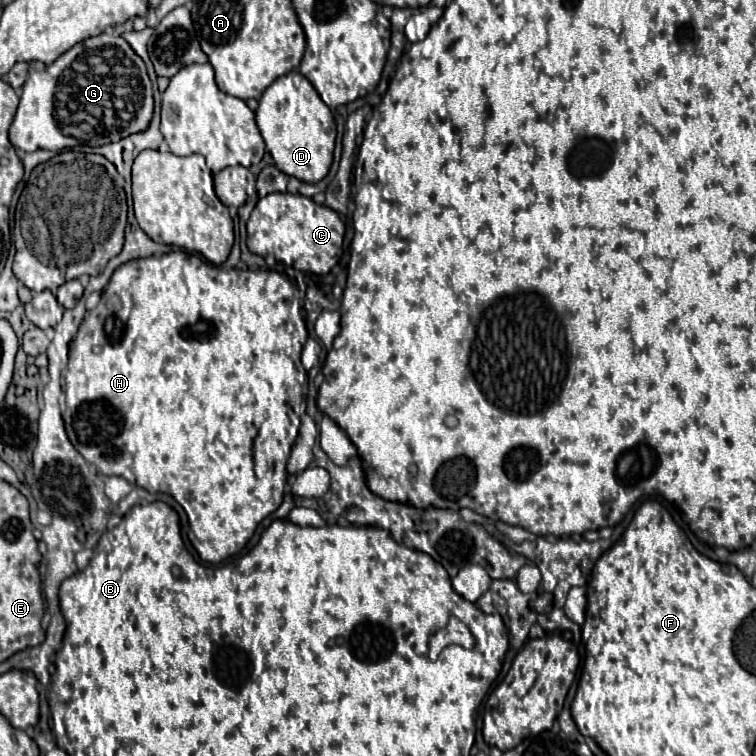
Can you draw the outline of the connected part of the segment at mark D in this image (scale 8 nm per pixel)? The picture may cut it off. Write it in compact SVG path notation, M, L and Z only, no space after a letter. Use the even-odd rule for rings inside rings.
M292 71L278 77L260 97L256 123L266 141L266 151L282 173L304 183L318 183L328 175L336 141L336 123L332 111L318 99L318 93L304 75Z

